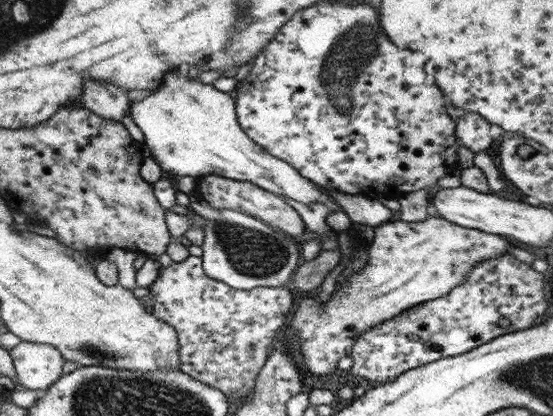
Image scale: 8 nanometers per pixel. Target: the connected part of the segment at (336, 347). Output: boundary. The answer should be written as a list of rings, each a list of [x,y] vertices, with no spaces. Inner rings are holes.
[[[430,212],[427,219],[421,222],[405,222],[394,218],[393,221],[381,223],[375,227],[375,235],[367,253],[369,262],[353,272],[345,282],[336,284],[327,303],[317,301],[317,296],[307,296],[295,309],[293,320],[289,323],[287,340],[295,343],[295,357],[299,357],[299,365],[309,375],[327,377],[338,372],[338,361],[352,353],[355,341],[368,331],[369,327],[379,326],[381,323],[402,315],[407,308],[415,307],[431,300],[439,299],[447,295],[453,287],[463,283],[467,275],[473,271],[477,263],[483,263],[485,259],[497,259],[501,255],[509,255],[515,245],[511,239],[495,237],[486,231],[479,231],[468,227],[461,227],[457,223],[451,223],[434,212]]]

